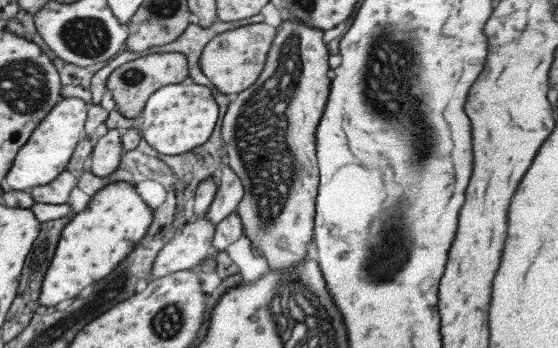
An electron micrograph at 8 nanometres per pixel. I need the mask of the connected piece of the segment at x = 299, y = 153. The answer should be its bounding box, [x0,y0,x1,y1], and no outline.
[221,19,332,271]

